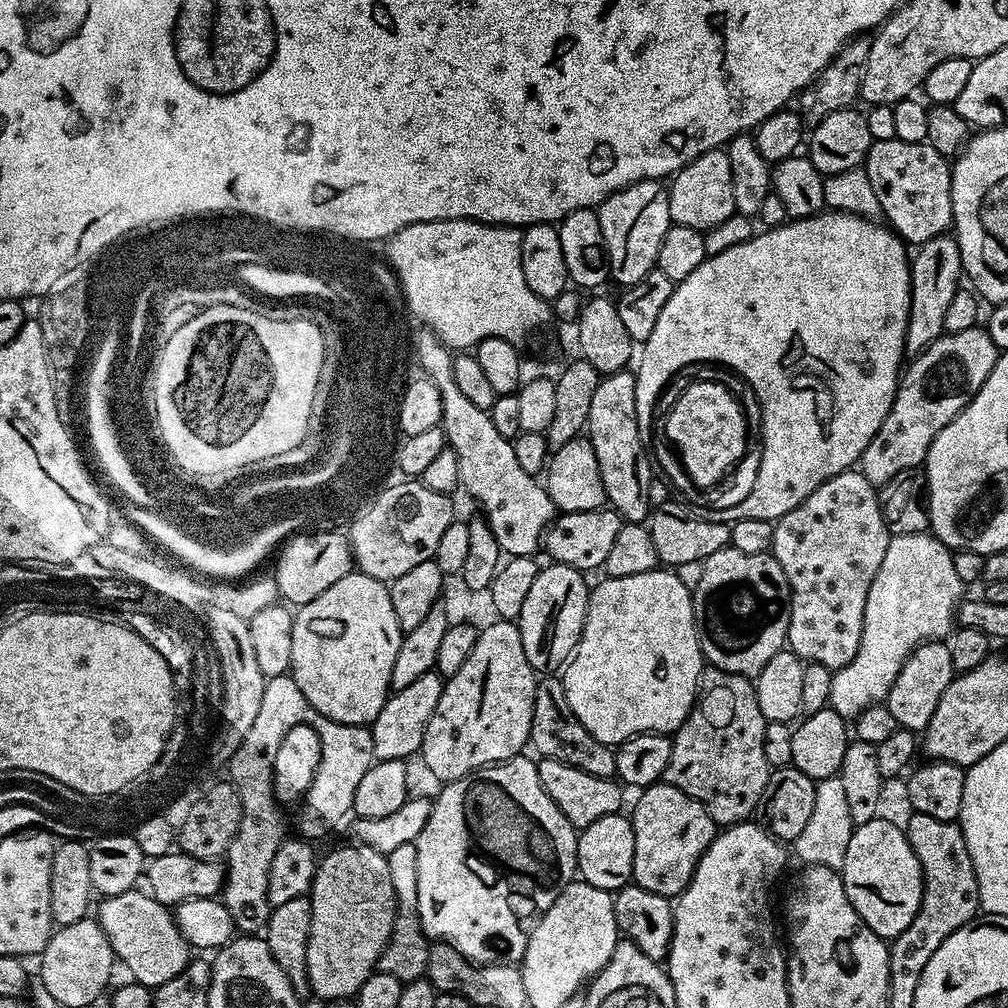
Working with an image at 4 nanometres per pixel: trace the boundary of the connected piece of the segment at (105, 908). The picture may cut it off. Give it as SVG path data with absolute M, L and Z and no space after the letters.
M144 890L123 892L99 901L98 919L112 947L113 957L128 967L133 981L153 990L170 982L190 959L190 946L178 930L176 917Z

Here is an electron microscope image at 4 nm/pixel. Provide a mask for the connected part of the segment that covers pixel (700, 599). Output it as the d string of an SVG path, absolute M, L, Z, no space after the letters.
M731 546L718 550L705 558L702 578L691 594L700 651L711 667L755 678L774 654L785 651L792 595L775 556L742 554Z

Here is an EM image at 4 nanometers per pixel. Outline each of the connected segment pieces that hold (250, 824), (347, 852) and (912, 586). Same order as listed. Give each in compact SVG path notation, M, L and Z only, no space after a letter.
M291 674L269 676L265 679L258 714L250 725L242 746L238 746L230 761L230 783L242 798L244 813L238 826L238 834L234 842L230 842L226 853L222 899L226 910L230 910L234 926L244 934L259 933L268 923L270 905L266 886L270 878L270 862L274 862L278 846L286 839L284 816L280 813L282 808L272 789L272 767L282 738L286 738L289 730L299 724L313 728L320 743L320 761L314 774L314 782L310 782L308 792L299 805L299 835L309 842L316 842L319 836L334 831L339 826L340 819L352 812L354 790L358 790L358 782L362 782L366 770L370 770L376 760L371 727L334 722L320 712L315 712L310 702L306 702L302 690L298 690Z
M359 842L344 844L333 852L323 853L316 866L316 877L312 879L310 899L312 902L312 921L310 938L306 950L306 970L311 995L320 1000L351 1001L357 990L370 978L376 968L376 960L382 954L392 933L392 923L396 917L396 895L390 882L388 858L378 850Z
M922 532L892 536L886 546L886 558L882 558L882 566L878 566L874 586L870 586L870 594L866 598L866 614L858 654L854 654L846 666L833 671L830 707L839 716L856 718L867 712L872 705L881 703L887 697L890 686L894 686L894 678L898 678L898 670L902 670L910 653L925 640L939 640L953 631L956 609L962 599L960 591L962 585L958 573L954 571L952 552L943 542Z

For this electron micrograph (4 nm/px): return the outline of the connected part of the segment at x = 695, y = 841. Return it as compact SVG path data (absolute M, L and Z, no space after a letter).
M657 782L643 789L639 793L636 805L630 811L632 829L634 830L634 866L632 867L632 880L639 886L650 890L656 896L675 898L684 891L684 887L690 882L702 854L710 846L710 842L716 837L718 826L710 818L706 806L690 794L682 794L678 786L670 786L663 782Z

